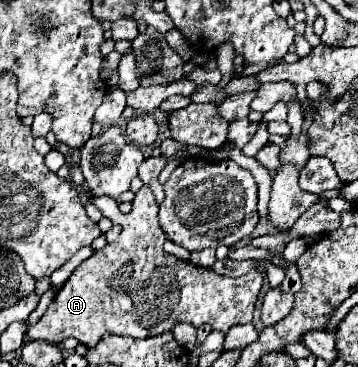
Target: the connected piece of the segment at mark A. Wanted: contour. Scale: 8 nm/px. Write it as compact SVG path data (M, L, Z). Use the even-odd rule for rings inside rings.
M85 185L85 189L103 216L121 227L121 233L119 233L117 241L107 243L101 251L93 253L87 261L83 261L73 271L73 275L59 289L59 293L47 307L45 315L39 319L39 323L29 329L29 333L27 333L29 339L61 343L65 337L75 337L85 347L93 347L93 345L97 345L99 337L103 337L105 333L129 335L133 339L155 337L165 331L171 331L177 323L185 323L185 321L193 323L195 327L201 327L207 323L215 331L227 333L233 325L253 321L255 301L257 301L257 295L259 295L259 289L263 283L263 275L259 271L253 269L241 277L223 277L223 275L213 273L213 269L205 269L191 261L181 261L181 259L165 253L163 243L167 241L167 237L159 227L159 219L157 219L159 205L157 205L155 195L149 185L143 185L141 191L136 193L133 209L129 213L121 213L118 203L114 199L95 197L87 185Z

